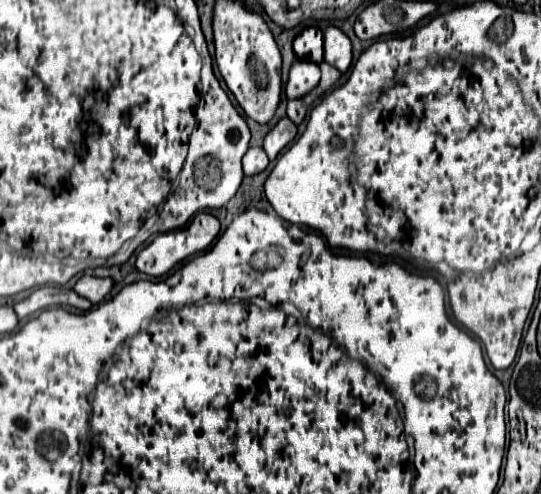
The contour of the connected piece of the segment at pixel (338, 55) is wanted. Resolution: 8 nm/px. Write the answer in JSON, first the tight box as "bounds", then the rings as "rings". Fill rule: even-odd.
{"bounds":[323,26,351,72],"rings":[[[327,26],[323,32],[323,40],[325,40],[325,62],[335,66],[339,72],[345,72],[351,66],[349,38],[337,26]]]}

